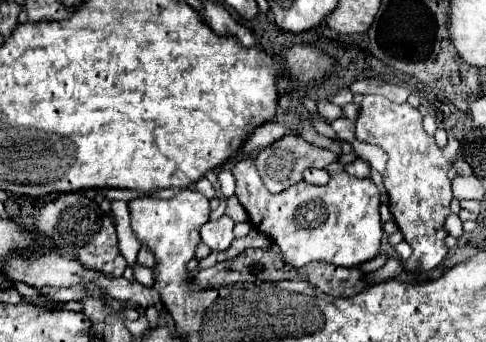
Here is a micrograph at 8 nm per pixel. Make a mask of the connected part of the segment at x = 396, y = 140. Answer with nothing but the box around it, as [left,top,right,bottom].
[355,94,459,274]

